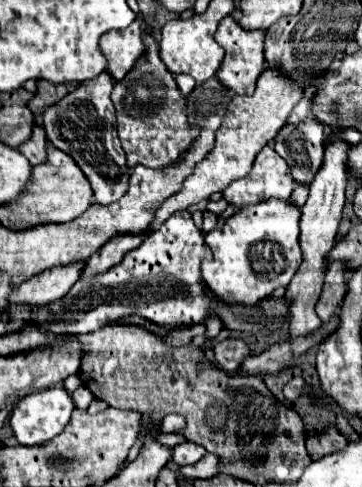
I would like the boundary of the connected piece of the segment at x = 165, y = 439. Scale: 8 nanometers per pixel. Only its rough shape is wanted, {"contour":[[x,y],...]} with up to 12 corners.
{"contour":[[157,434],[155,440],[167,448],[185,442],[181,434]]}

